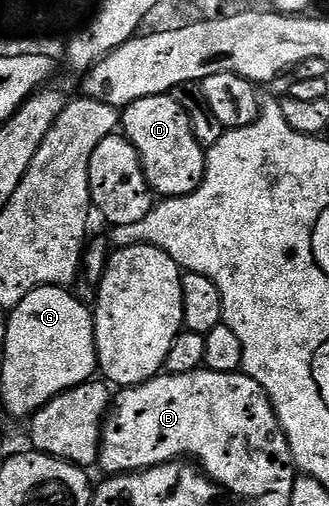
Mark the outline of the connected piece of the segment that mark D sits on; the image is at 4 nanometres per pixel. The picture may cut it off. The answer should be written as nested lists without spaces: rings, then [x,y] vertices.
[[[170,94],[145,96],[129,104],[121,114],[121,130],[137,148],[147,183],[156,195],[184,198],[203,183],[203,169],[207,167],[204,147],[193,136],[193,128],[189,128],[189,116],[181,112]]]

